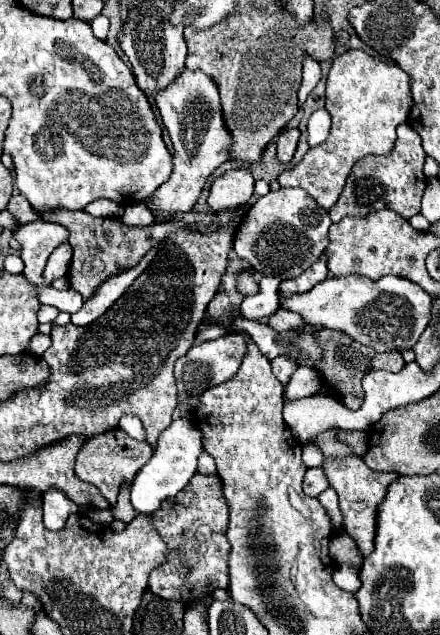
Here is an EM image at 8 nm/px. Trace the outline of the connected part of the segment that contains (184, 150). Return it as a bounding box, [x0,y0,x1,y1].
[145,67,233,219]

